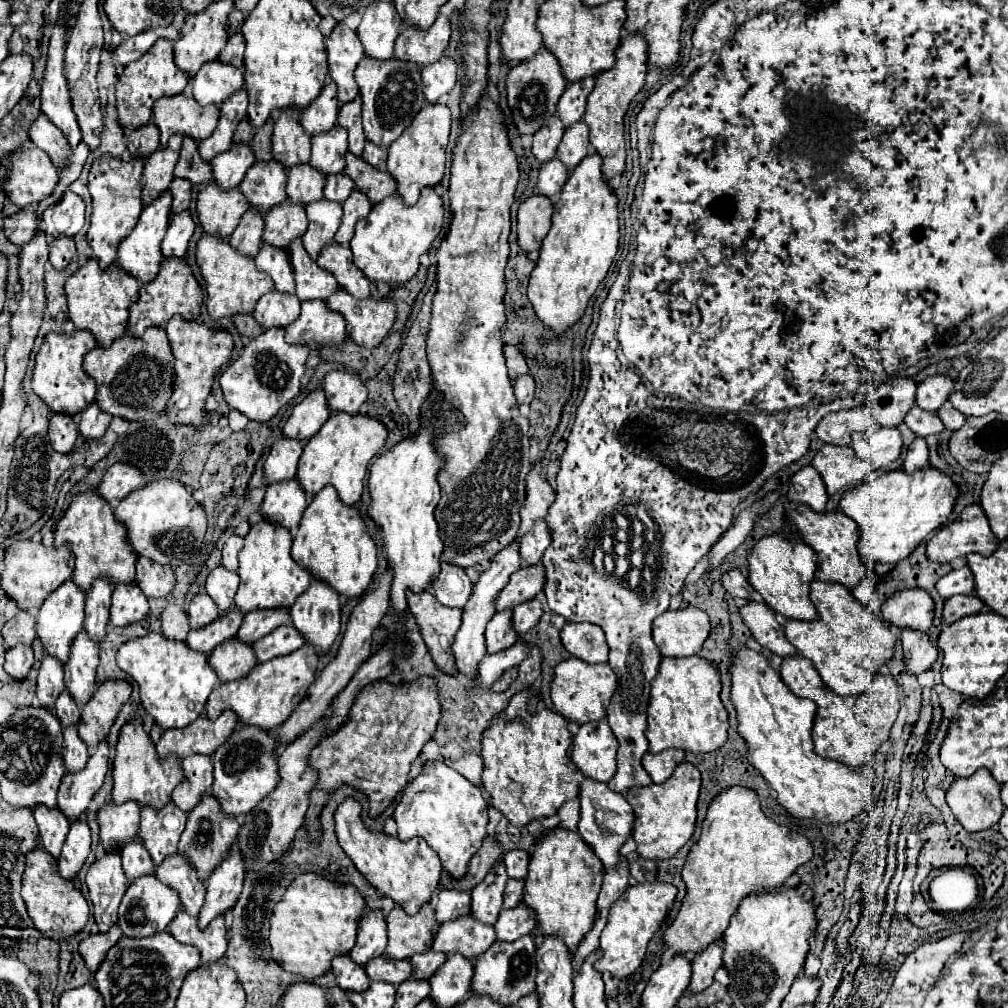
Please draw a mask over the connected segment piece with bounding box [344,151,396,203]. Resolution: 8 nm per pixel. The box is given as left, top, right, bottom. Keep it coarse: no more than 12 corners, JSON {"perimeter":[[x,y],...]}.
{"perimeter":[[346,153],[344,171],[372,203],[396,193],[386,171]]}

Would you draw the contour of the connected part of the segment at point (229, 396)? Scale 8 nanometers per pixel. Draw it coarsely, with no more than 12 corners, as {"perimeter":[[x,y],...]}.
{"perimeter":[[282,327],[252,337],[222,373],[232,409],[272,419],[300,393],[310,345]]}

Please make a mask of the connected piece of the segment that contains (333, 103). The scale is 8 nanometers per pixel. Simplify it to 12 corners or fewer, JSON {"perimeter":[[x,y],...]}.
{"perimeter":[[336,85],[324,91],[300,115],[310,135],[336,125],[340,101]]}

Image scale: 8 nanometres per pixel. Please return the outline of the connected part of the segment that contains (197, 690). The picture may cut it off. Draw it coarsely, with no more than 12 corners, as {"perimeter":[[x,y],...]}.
{"perimeter":[[154,631],[118,667],[162,729],[202,715],[220,683],[208,655]]}

